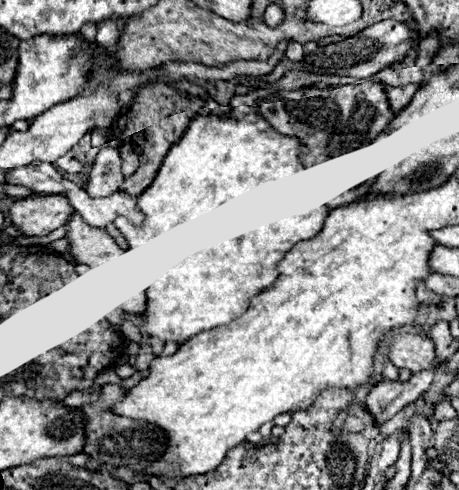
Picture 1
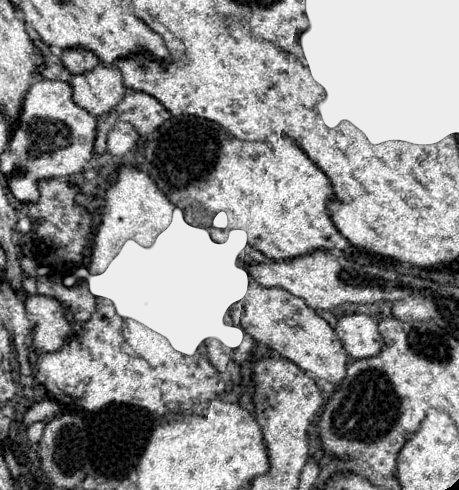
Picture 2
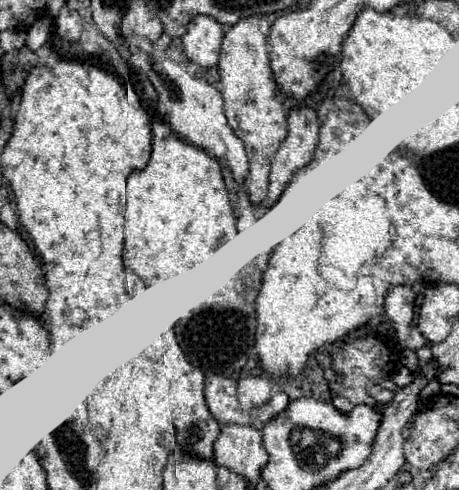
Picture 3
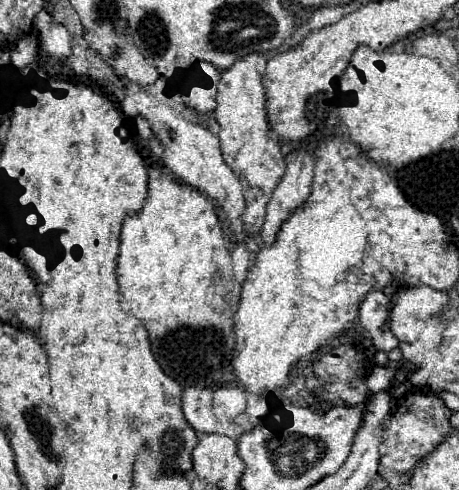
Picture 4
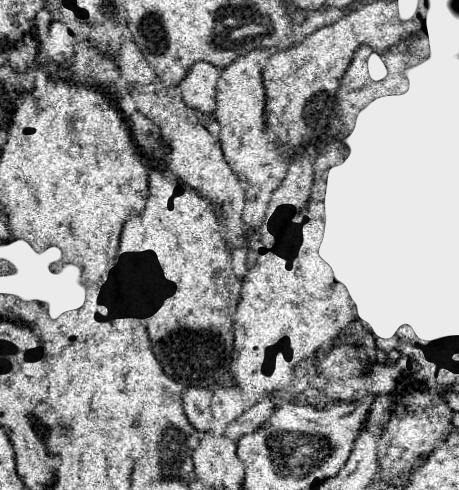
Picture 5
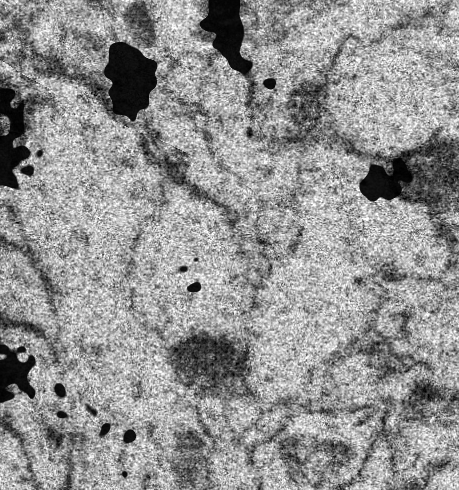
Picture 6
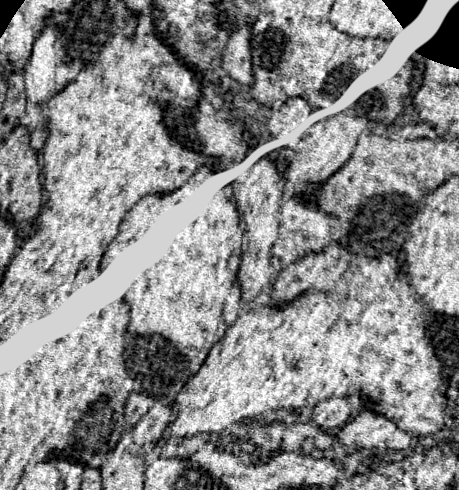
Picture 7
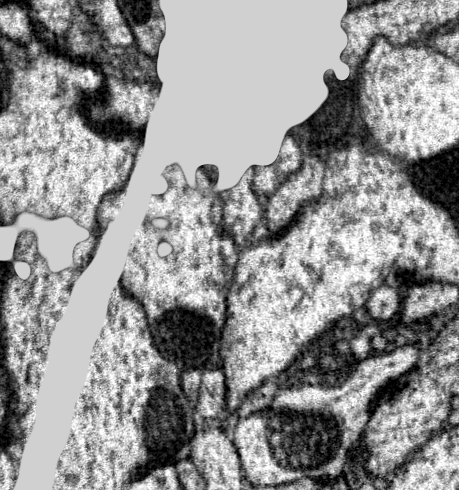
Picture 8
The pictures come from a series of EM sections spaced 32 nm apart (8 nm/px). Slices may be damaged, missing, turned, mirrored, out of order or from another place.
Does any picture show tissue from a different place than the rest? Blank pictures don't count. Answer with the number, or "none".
1

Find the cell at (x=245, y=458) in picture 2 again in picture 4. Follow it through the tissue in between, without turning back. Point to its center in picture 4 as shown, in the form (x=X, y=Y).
(x=399, y=106)

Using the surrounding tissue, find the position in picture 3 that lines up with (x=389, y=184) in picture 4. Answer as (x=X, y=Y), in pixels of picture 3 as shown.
(x=414, y=173)

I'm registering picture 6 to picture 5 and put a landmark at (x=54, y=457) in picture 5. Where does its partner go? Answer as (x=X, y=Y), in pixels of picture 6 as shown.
(x=68, y=465)

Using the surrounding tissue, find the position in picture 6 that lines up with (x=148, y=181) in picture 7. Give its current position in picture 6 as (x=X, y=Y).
(x=133, y=220)

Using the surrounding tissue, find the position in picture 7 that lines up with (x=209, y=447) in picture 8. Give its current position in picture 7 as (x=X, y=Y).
(x=120, y=470)

